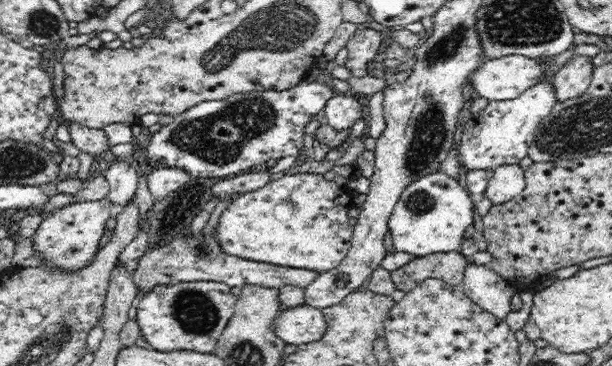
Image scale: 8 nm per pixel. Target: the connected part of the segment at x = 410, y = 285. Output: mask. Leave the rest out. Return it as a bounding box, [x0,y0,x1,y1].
[391,251,469,293]

